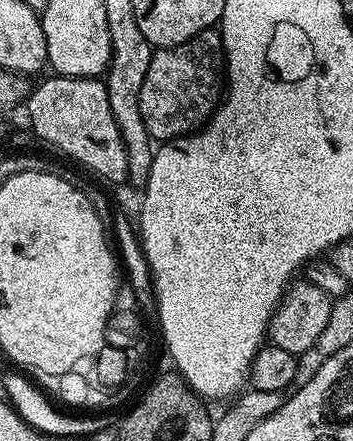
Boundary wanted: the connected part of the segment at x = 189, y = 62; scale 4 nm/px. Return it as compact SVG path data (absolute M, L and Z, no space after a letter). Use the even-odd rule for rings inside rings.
M216 28L204 29L199 35L187 39L187 43L156 50L151 59L151 67L147 67L147 75L143 78L143 91L139 91L139 111L143 115L143 123L147 127L150 138L154 142L164 143L175 137L196 133L217 112L226 89L225 44Z

